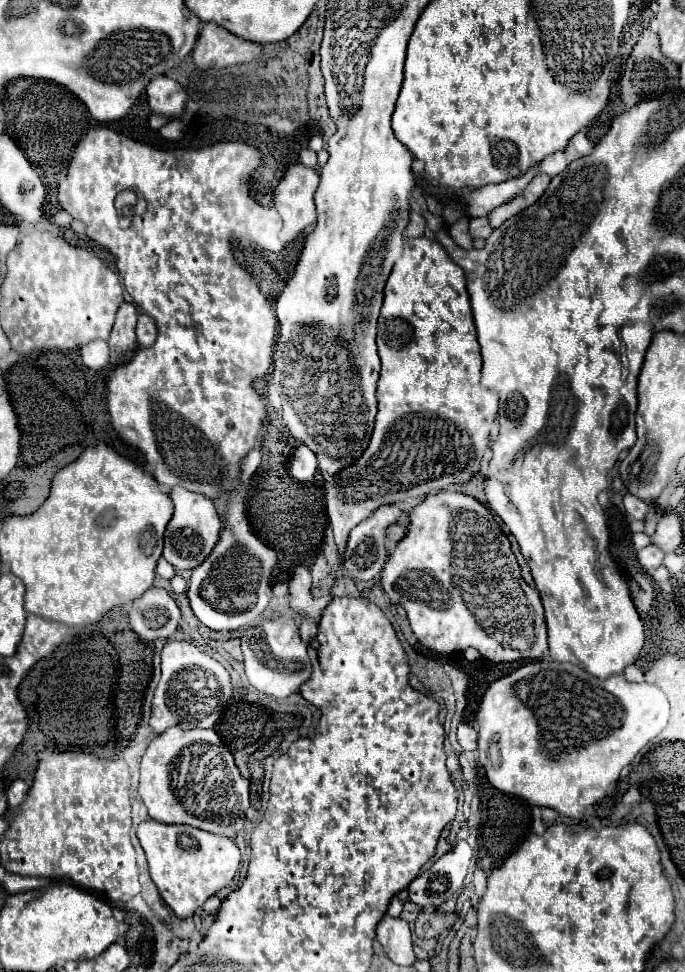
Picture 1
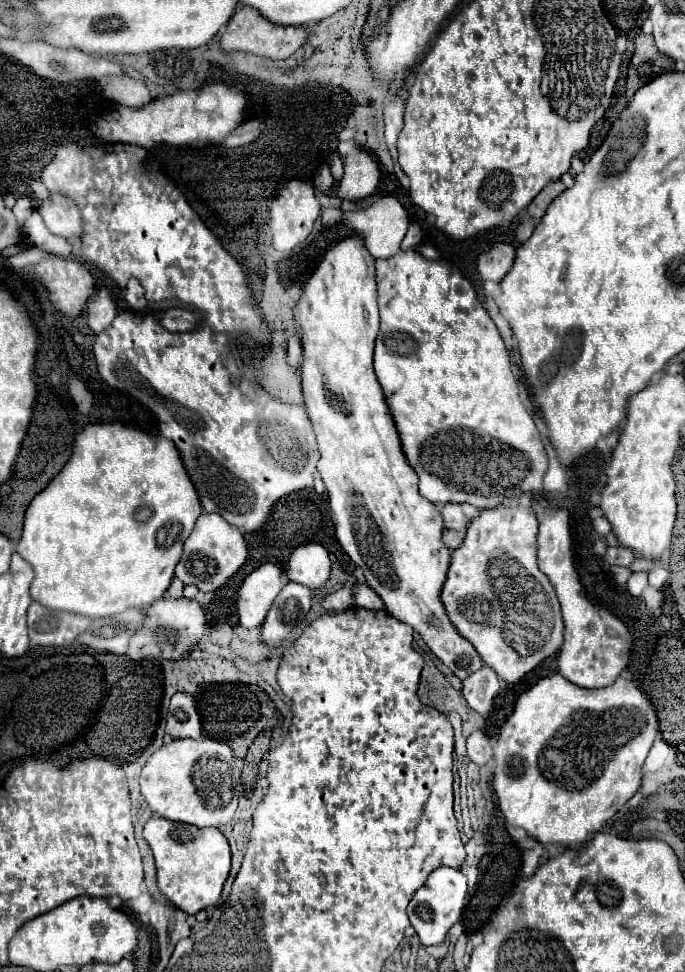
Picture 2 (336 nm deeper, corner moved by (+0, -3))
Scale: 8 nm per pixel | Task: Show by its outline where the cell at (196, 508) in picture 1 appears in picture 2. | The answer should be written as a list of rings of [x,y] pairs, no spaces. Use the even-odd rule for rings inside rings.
[[[203,513],[197,519],[197,527],[185,541],[185,551],[181,561],[177,563],[175,577],[181,579],[185,585],[195,585],[203,593],[215,593],[241,569],[245,559],[247,543],[243,539],[243,533],[237,527],[229,525],[225,519],[221,519],[221,515]]]

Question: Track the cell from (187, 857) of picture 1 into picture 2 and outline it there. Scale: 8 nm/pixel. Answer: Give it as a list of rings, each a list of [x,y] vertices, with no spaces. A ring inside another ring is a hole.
[[[153,815],[143,829],[157,865],[159,891],[183,913],[195,915],[201,909],[215,905],[221,897],[223,883],[231,867],[231,851],[225,835],[219,829],[199,829],[185,823],[175,823]]]

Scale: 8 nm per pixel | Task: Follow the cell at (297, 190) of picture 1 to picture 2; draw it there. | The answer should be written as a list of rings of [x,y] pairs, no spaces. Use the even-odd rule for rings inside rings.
[[[299,179],[289,181],[281,189],[279,197],[271,203],[271,209],[269,209],[269,227],[273,233],[273,247],[277,251],[289,253],[295,245],[303,243],[309,237],[309,233],[313,231],[313,223],[317,221],[319,213],[321,213],[321,205],[319,205],[319,199],[315,195],[313,185],[299,181]]]

